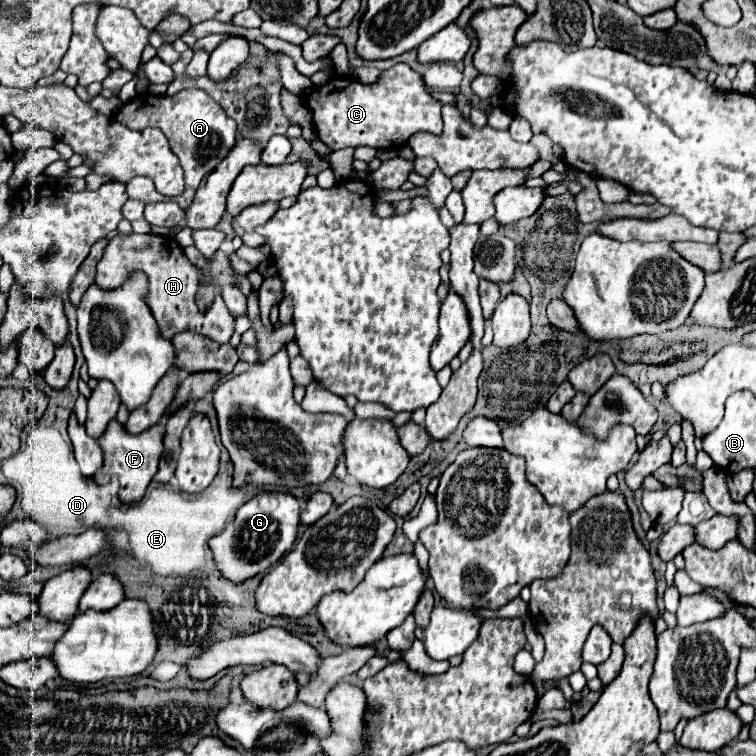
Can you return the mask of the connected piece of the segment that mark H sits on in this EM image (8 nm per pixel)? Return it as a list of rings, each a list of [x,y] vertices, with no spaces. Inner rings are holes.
[[[136,232],[116,234],[106,246],[102,260],[98,262],[96,284],[106,290],[116,288],[120,280],[132,270],[142,270],[148,274],[150,280],[148,304],[160,326],[162,336],[170,340],[178,332],[192,330],[218,344],[226,344],[230,340],[234,332],[234,316],[228,312],[222,296],[216,296],[206,312],[198,310],[196,292],[202,286],[203,273],[186,258],[184,250],[176,244],[174,238],[156,236],[156,234],[136,234]]]

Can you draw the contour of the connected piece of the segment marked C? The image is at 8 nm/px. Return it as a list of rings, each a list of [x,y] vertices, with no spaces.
[[[396,64],[380,72],[372,84],[356,82],[348,76],[333,77],[330,83],[314,86],[308,108],[318,124],[318,138],[332,150],[346,146],[372,146],[376,150],[404,146],[416,132],[442,134],[442,102],[426,90],[424,78],[408,64]]]

